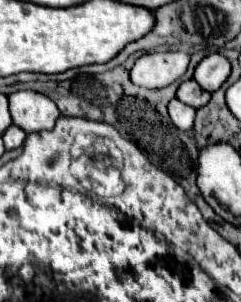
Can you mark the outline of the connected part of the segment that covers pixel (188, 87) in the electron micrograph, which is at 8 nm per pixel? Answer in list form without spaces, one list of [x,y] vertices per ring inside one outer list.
[[[187,80],[187,82],[183,82],[183,84],[179,86],[177,98],[179,98],[181,102],[193,106],[193,108],[201,108],[201,106],[205,106],[205,104],[209,102],[211,94],[205,92],[201,86],[197,86],[195,80]]]

